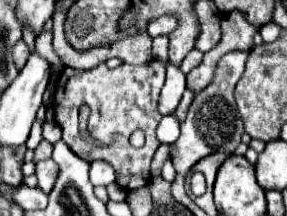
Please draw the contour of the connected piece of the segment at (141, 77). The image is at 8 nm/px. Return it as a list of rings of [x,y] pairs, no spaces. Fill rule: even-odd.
[[[152,59],[148,65],[128,65],[122,63],[116,69],[108,69],[104,63],[84,71],[84,73],[72,73],[62,83],[62,89],[56,91],[54,95],[54,109],[56,109],[56,123],[62,129],[62,141],[84,161],[106,161],[114,167],[116,171],[116,183],[126,189],[138,189],[148,185],[150,181],[150,163],[152,157],[158,149],[158,139],[156,139],[156,127],[160,123],[160,113],[156,109],[158,105],[158,95],[166,79],[166,67],[164,63]],[[88,105],[90,107],[90,119],[88,119],[88,133],[100,141],[102,145],[92,145],[86,143],[80,137],[78,129],[78,113],[80,107]],[[142,129],[146,135],[146,143],[136,149],[130,145],[130,135]]]

